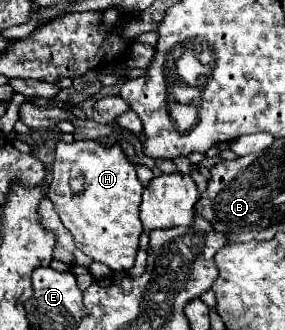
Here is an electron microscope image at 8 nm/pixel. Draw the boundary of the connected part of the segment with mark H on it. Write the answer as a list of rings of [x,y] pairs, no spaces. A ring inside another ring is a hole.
[[[55,141],[55,163],[53,181],[49,185],[49,199],[55,211],[71,231],[75,245],[93,261],[107,265],[113,271],[127,271],[133,267],[139,237],[145,231],[139,219],[143,183],[137,179],[135,163],[129,161],[127,153],[119,143],[103,145],[99,141]],[[83,177],[85,187],[81,193],[73,193],[69,179]]]

